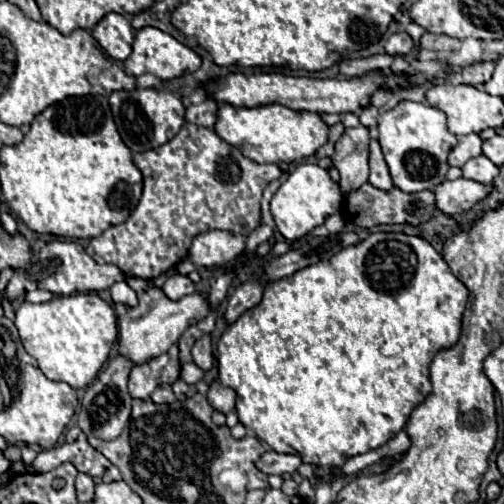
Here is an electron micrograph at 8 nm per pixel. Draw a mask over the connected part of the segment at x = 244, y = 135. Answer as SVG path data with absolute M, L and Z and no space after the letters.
M279 103L261 105L255 109L219 105L219 121L215 123L215 131L223 141L237 147L255 163L299 163L305 157L313 157L317 149L329 141L329 125L325 125L317 113L293 111Z

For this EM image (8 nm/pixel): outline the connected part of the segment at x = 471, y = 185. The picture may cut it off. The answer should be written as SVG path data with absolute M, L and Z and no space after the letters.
M459 177L455 181L443 181L439 189L435 191L437 195L437 205L443 213L455 215L455 213L465 213L475 207L481 199L485 199L493 191L493 185L483 185L465 177Z

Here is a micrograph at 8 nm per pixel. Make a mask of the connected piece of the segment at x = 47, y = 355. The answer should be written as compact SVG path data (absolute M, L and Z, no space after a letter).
M77 293L55 297L49 303L21 303L15 325L25 351L37 359L39 369L51 381L65 381L73 389L85 389L107 361L117 339L117 317L109 303L97 293Z

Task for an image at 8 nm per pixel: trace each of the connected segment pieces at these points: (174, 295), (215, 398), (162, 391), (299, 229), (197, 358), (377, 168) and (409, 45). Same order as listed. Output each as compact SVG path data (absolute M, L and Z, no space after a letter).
M175 275L175 277L169 277L169 279L165 281L163 293L165 293L169 299L177 301L177 299L181 299L181 297L185 297L185 295L195 293L195 285L189 281L189 277L185 277L185 275Z
M219 381L211 383L209 387L209 393L207 393L207 401L209 405L215 409L215 411L221 411L221 413L231 413L235 409L235 391L229 389L229 387L223 387Z
M159 385L159 389L153 391L151 399L153 399L155 403L173 403L173 401L175 401L175 395L173 395L173 391L171 391L171 385Z
M303 163L303 165L297 165L293 173L289 173L287 181L281 183L281 187L275 191L271 199L271 215L279 233L287 241L295 241L307 235L309 231L313 231L315 227L323 225L323 221L329 215L339 213L341 201L343 197L339 193L339 185L331 181L329 173L315 163Z
M203 335L195 347L193 347L193 361L203 371L209 371L213 367L213 349L211 349L211 335Z
M377 139L371 141L371 175L369 175L369 183L381 191L391 191L393 189L393 181L387 169L387 163L383 159L381 147L377 143Z
M395 33L395 35L391 35L387 39L385 51L389 55L401 55L401 57L405 57L405 55L409 55L413 51L413 41L411 41L411 37L407 33Z

